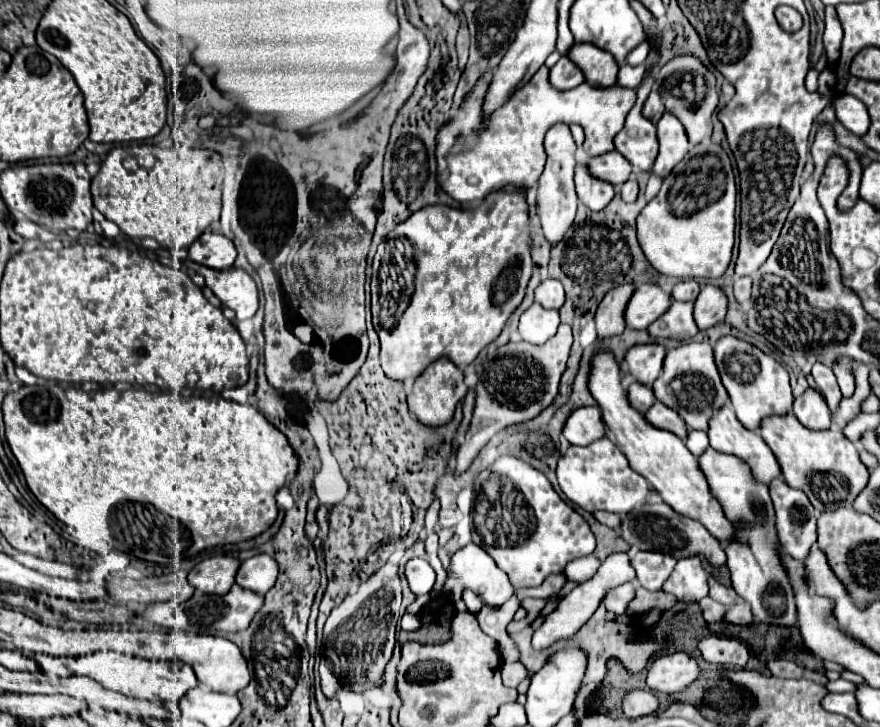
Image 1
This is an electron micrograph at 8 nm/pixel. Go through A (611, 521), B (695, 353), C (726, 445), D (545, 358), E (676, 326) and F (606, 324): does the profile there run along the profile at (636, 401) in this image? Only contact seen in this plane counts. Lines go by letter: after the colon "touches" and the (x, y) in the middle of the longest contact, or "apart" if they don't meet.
A: apart
B: touches (653, 392)
C: apart
D: apart
E: apart
F: apart

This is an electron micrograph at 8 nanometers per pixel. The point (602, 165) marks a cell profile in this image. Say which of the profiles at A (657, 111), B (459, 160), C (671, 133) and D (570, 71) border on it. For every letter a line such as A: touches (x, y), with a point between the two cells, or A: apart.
A: apart
B: touches (600, 154)
C: apart
D: apart

